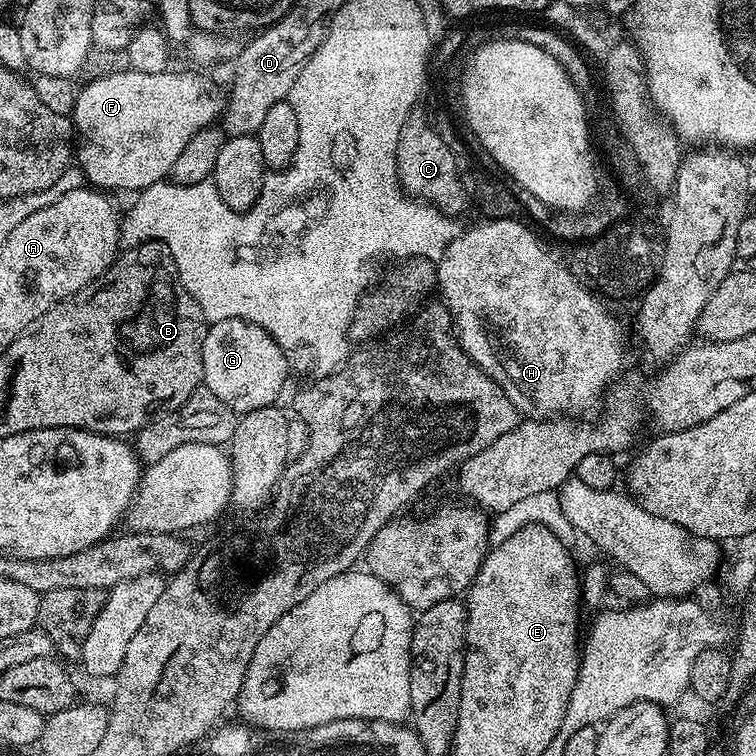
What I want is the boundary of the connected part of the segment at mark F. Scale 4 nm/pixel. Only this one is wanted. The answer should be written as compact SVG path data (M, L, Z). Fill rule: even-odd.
M167 70L160 74L144 74L131 71L87 81L76 93L76 105L70 117L78 137L78 167L85 181L97 190L138 194L143 188L171 177L171 167L181 157L186 144L203 128L215 125L225 107L225 89L192 72Z

